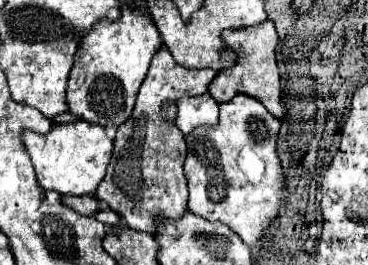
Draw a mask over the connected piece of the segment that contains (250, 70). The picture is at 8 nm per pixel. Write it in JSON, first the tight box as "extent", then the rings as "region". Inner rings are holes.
{"extent":[210,20,284,116],"region":[[[266,20],[262,26],[254,26],[252,30],[226,30],[222,34],[222,40],[230,50],[238,54],[236,66],[226,68],[218,74],[218,78],[210,84],[210,94],[214,94],[214,100],[218,102],[230,102],[236,94],[246,94],[256,98],[258,102],[264,104],[264,108],[276,116],[284,116],[284,106],[282,106],[282,86],[280,86],[280,74],[278,74],[278,64],[276,64],[276,44],[278,44],[278,34],[274,30],[274,22]]]}

